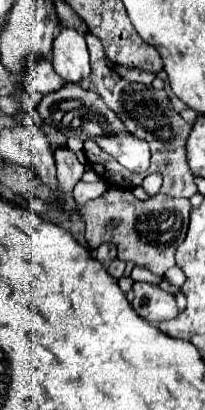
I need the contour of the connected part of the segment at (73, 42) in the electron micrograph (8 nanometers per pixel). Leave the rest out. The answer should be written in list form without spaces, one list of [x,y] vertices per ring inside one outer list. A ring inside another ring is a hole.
[[[63,28],[53,40],[53,68],[65,82],[79,82],[91,74],[89,52],[83,34]]]

